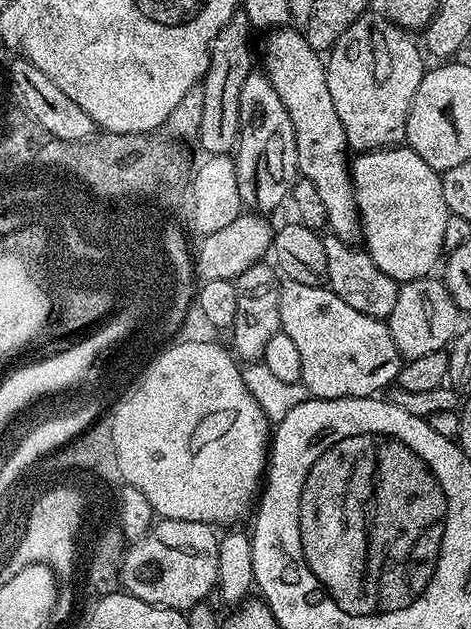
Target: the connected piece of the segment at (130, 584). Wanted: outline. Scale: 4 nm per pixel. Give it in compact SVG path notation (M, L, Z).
M161 519L142 540L127 547L122 559L121 587L161 608L188 610L203 603L218 584L219 539L209 524Z

